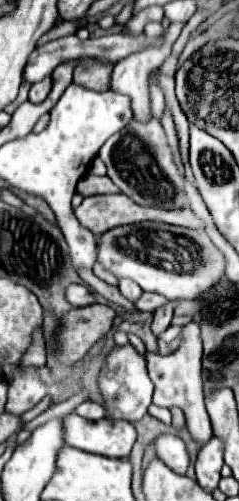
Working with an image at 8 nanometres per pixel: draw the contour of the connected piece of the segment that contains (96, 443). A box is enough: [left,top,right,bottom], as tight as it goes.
[64,414,136,458]

